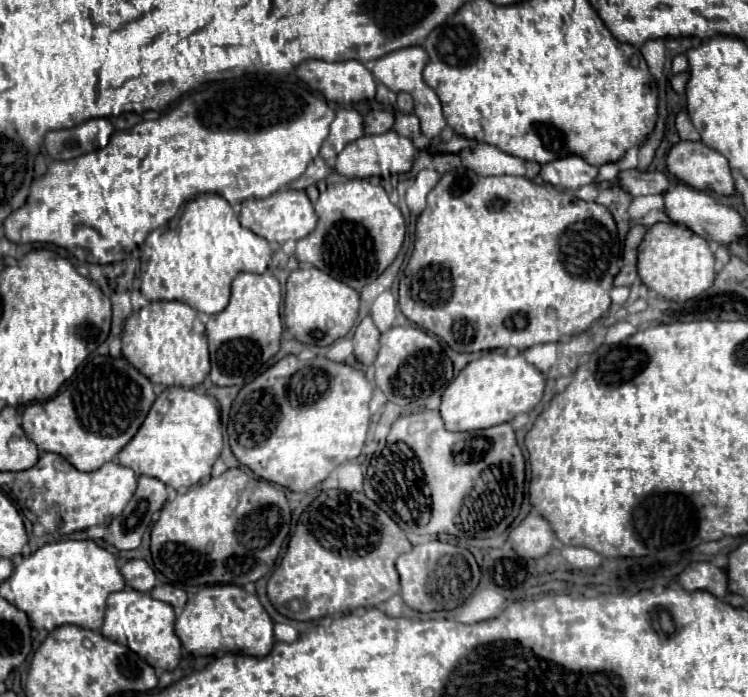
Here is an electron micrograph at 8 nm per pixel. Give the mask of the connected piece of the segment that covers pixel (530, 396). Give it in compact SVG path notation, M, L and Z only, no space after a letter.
M488 351L476 361L470 361L458 377L446 387L440 403L440 415L444 421L444 427L448 431L476 431L476 429L488 429L500 423L512 421L520 413L530 413L538 401L542 399L544 393L544 375L530 363L526 363L524 355L508 355L508 353L498 353L498 351Z

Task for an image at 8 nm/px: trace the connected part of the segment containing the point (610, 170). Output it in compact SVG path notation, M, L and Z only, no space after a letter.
M618 162L605 164L600 167L598 175L596 177L596 184L600 184L602 181L614 182L618 177L620 168Z

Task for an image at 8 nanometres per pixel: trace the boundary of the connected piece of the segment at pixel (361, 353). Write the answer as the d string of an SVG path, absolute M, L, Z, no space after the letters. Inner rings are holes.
M364 317L354 331L354 337L352 337L354 355L356 355L358 363L362 363L362 365L374 363L378 349L380 349L378 339L380 339L380 331L376 329L376 325L372 323L370 317Z

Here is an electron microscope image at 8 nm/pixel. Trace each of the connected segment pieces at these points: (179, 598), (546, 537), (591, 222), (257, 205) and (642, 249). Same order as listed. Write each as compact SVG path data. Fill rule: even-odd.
M166 583L166 585L156 585L156 587L150 591L150 597L168 603L168 605L172 605L174 609L184 607L184 603L186 603L186 591L174 587L174 585L168 585L168 583Z
M530 513L518 527L510 531L508 543L520 557L540 559L550 551L554 543L554 531L542 515Z
M472 169L450 171L440 177L438 185L428 193L428 205L420 213L416 223L416 243L404 277L400 279L400 311L418 327L438 335L458 353L472 353L482 349L508 349L516 347L524 351L526 347L538 343L556 343L562 335L578 335L592 327L608 309L610 309L610 289L614 287L614 277L620 271L620 239L616 231L616 223L610 211L604 205L586 203L574 197L568 191L560 191L554 187L538 185L526 177L482 177Z
M282 189L272 193L270 197L264 199L252 199L252 201L244 201L242 203L242 211L240 211L240 223L254 231L256 235L268 239L268 241L276 241L280 245L284 245L288 239L302 239L308 233L314 231L316 227L316 213L312 202L304 191L298 189Z
M656 223L648 229L642 245L638 247L638 273L642 283L656 295L684 303L704 291L708 291L716 279L714 253L710 251L706 239L700 239L694 231L676 223Z

